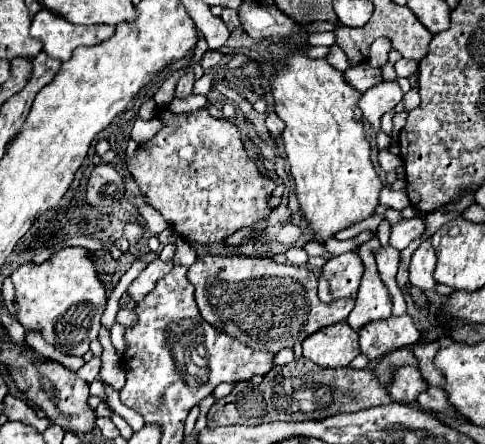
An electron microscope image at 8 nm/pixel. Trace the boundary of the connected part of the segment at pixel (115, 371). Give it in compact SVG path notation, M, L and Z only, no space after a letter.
M101 326L101 332L99 332L99 342L103 346L103 368L99 372L101 380L105 384L111 384L115 390L121 390L123 384L125 384L125 376L123 376L123 362L119 358L119 354L115 352L113 344L111 344L111 336L109 336L109 330L105 326Z

